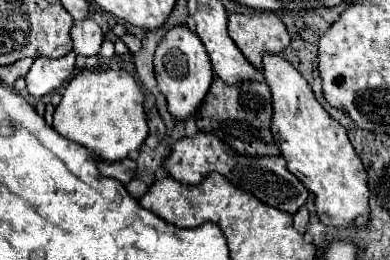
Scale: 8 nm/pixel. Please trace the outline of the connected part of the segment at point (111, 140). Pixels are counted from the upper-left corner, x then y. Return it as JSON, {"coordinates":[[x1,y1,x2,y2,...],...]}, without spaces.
{"coordinates":[[84,71,70,79,54,111,52,127,64,137,84,137,84,147,106,161,120,161,148,137,144,93,128,71]]}

